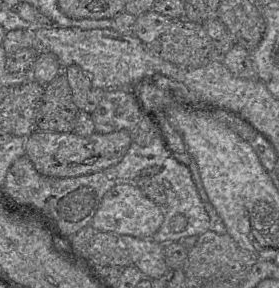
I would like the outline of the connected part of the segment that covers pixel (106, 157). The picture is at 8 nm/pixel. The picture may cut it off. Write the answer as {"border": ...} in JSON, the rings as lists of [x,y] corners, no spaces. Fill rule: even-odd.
{"border":[[[125,129],[107,134],[95,132],[88,137],[79,136],[74,132],[36,130],[26,137],[25,155],[31,160],[38,173],[48,177],[69,178],[102,172],[118,164],[131,143],[131,133]]]}

